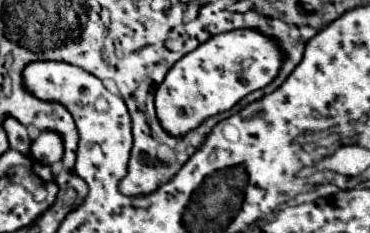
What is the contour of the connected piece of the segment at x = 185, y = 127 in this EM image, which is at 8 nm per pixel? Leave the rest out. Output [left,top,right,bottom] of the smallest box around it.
[155,28,285,136]

